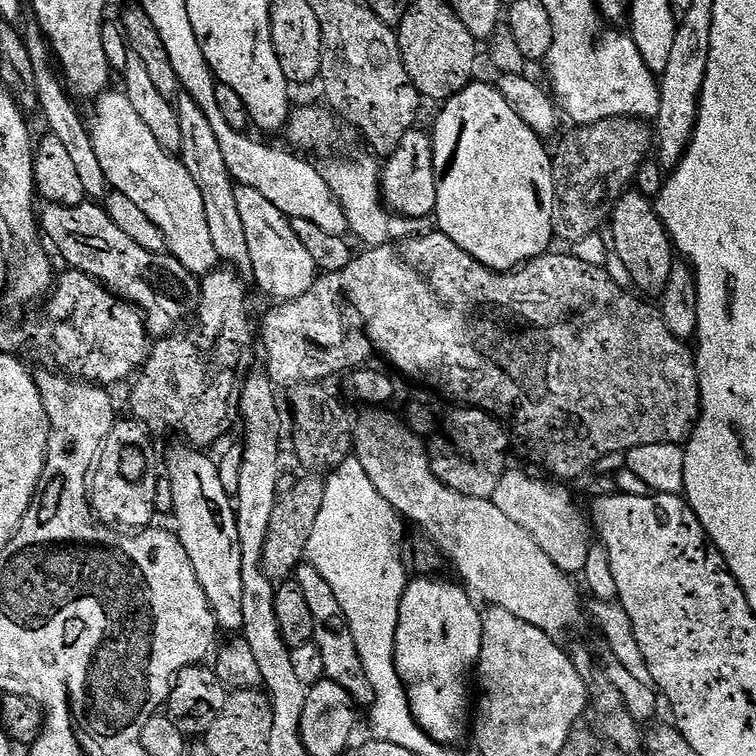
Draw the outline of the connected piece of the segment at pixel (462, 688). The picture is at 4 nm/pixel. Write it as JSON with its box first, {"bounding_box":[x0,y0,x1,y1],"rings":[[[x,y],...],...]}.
{"bounding_box":[396,579,484,746],"rings":[[[409,579],[402,594],[396,627],[396,669],[404,684],[404,692],[408,695],[413,718],[429,738],[447,746],[459,745],[459,740],[470,732],[468,679],[471,676],[473,679],[474,669],[480,662],[484,625],[481,609],[476,609],[477,601],[459,583],[456,584],[447,584],[444,580]]]}

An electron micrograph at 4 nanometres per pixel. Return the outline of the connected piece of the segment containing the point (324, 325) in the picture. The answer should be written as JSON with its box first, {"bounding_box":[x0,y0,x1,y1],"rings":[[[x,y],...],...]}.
{"bounding_box":[264,230,700,480],"rings":[[[433,230],[422,236],[412,236],[408,240],[399,240],[393,244],[377,244],[364,250],[346,266],[337,272],[325,272],[317,275],[314,286],[296,300],[277,303],[264,316],[264,360],[268,363],[266,375],[276,386],[288,384],[315,384],[327,381],[327,376],[336,376],[339,372],[359,369],[367,365],[368,360],[377,352],[385,356],[394,367],[408,376],[421,372],[434,387],[448,396],[460,400],[461,405],[470,408],[482,408],[492,413],[497,421],[503,422],[510,429],[511,435],[524,443],[524,448],[540,464],[545,464],[556,476],[572,480],[584,471],[595,469],[602,458],[615,452],[627,453],[631,448],[643,444],[678,444],[683,445],[692,435],[700,415],[698,403],[698,373],[693,349],[685,341],[672,334],[663,315],[648,304],[639,300],[639,295],[631,296],[631,291],[618,286],[610,274],[601,265],[582,262],[578,257],[552,256],[545,254],[531,260],[522,268],[510,272],[493,272],[482,266],[466,250],[454,246],[446,234]]]}

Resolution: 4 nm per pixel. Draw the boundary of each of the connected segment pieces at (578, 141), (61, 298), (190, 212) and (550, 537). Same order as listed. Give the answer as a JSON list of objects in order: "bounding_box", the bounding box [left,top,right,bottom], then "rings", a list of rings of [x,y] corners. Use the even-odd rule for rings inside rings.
[{"bounding_box":[552,116,654,242],"rings":[[[619,116],[606,118],[602,122],[582,124],[571,129],[564,136],[564,141],[557,146],[552,156],[552,177],[556,187],[556,203],[558,215],[554,232],[567,242],[575,242],[595,236],[601,231],[600,227],[607,225],[610,220],[610,205],[619,200],[625,192],[633,187],[639,168],[649,159],[648,151],[654,148],[654,128],[651,123],[640,118]]]},{"bounding_box":[32,270,150,386],"rings":[[[75,270],[65,271],[65,276],[55,281],[54,287],[47,297],[48,313],[44,321],[36,328],[32,340],[36,348],[44,356],[53,360],[55,367],[61,373],[73,378],[79,378],[90,384],[113,386],[120,384],[128,375],[140,370],[150,351],[150,333],[144,323],[144,313],[128,301],[120,299],[108,291],[103,284],[90,278],[84,272]]]},{"bounding_box":[90,90,218,274],"rings":[[[120,90],[112,91],[105,91],[99,97],[100,113],[96,116],[96,125],[93,123],[90,128],[94,154],[98,154],[98,162],[102,162],[102,174],[106,174],[109,189],[130,198],[130,202],[162,230],[168,243],[167,251],[182,262],[188,272],[207,274],[213,271],[218,255],[210,236],[202,191],[182,160],[150,134],[150,126],[138,118],[138,110],[130,106],[127,95]]]},{"bounding_box":[490,466,594,574],"rings":[[[512,466],[500,476],[490,499],[498,506],[498,510],[502,510],[502,514],[506,514],[506,518],[518,522],[518,526],[526,529],[565,574],[583,573],[587,555],[594,545],[594,532],[590,527],[589,517],[580,513],[580,508],[570,493],[559,492]]]}]

